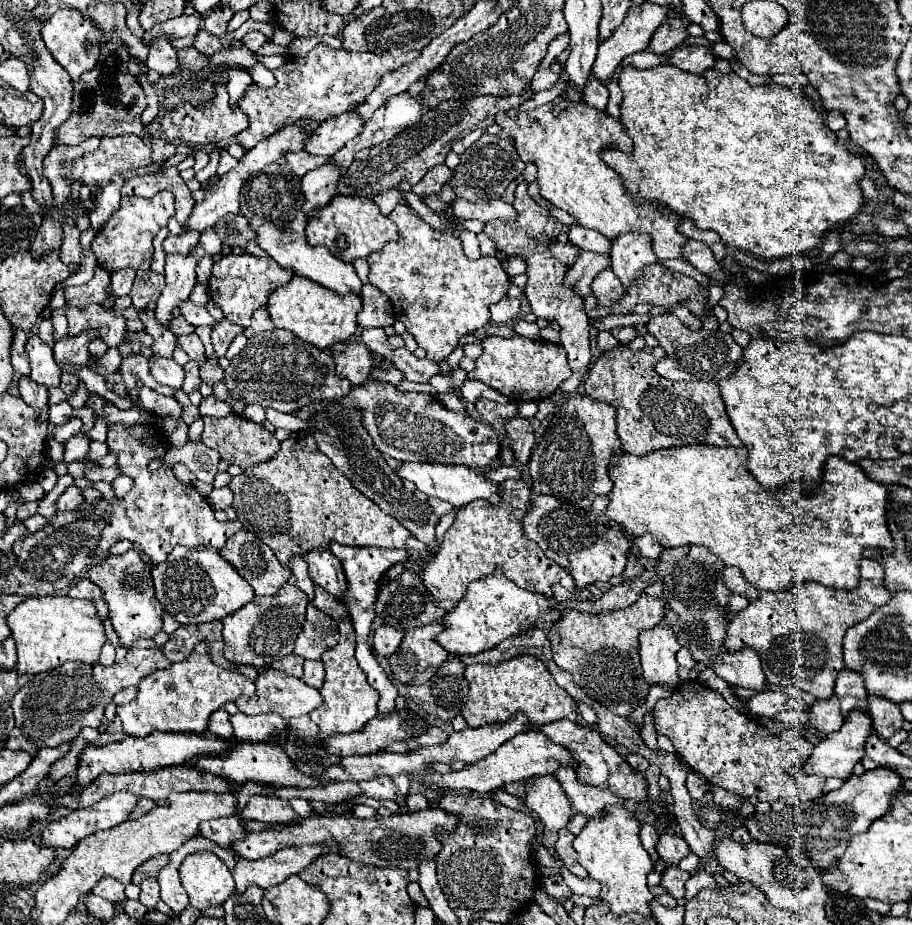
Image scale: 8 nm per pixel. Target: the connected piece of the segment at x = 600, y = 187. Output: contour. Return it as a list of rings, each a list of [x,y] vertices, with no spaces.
[[[557,100],[531,110],[529,118],[519,118],[519,110],[507,110],[495,116],[495,122],[501,126],[499,136],[513,138],[521,160],[537,166],[541,196],[577,218],[583,228],[593,228],[609,240],[625,232],[647,232],[653,238],[653,250],[658,260],[681,258],[681,246],[687,238],[677,232],[679,216],[655,204],[637,204],[625,190],[621,176],[617,176],[617,172],[599,156],[599,150],[609,148],[611,144],[625,152],[631,150],[631,138],[619,118],[589,108],[583,100],[559,114],[553,114],[553,104],[557,104]]]

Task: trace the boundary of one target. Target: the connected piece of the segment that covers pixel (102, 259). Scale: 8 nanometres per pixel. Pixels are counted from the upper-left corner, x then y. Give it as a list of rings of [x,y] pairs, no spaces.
[[[159,192],[153,198],[121,198],[121,208],[111,214],[111,218],[103,224],[103,228],[91,242],[91,250],[97,256],[97,264],[107,272],[115,272],[127,266],[135,270],[149,268],[153,260],[153,238],[161,228],[167,226],[167,220],[173,216],[173,202],[175,198],[171,192]]]

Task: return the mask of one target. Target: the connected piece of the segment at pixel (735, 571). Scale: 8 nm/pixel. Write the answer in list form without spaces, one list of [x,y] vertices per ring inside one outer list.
[[[731,566],[725,568],[725,584],[733,594],[747,596],[749,600],[755,600],[759,596],[759,592],[741,576],[739,568],[731,568]]]

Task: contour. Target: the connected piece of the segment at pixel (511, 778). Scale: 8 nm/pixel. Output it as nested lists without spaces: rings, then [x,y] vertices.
[[[529,730],[513,736],[511,740],[503,742],[497,752],[491,756],[465,766],[463,770],[455,770],[451,774],[439,774],[439,772],[425,772],[423,774],[423,784],[435,786],[435,788],[449,788],[449,790],[471,790],[471,792],[491,792],[497,788],[503,788],[509,782],[519,782],[527,780],[531,776],[541,776],[541,774],[553,774],[559,766],[571,766],[575,768],[577,762],[573,762],[571,752],[563,746],[557,746],[547,740],[545,734],[539,730]]]

